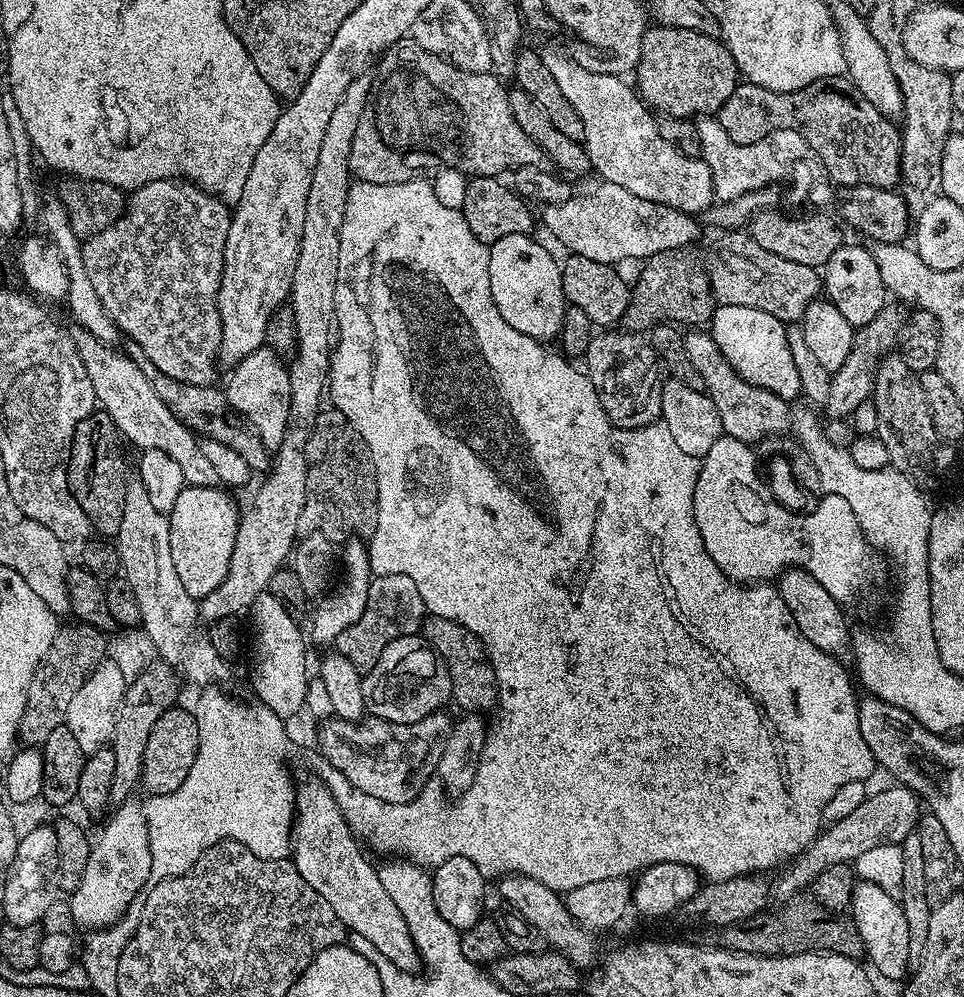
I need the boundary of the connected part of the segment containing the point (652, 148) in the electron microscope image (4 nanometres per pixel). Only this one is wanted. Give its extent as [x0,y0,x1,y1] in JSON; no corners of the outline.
[543,52,716,214]

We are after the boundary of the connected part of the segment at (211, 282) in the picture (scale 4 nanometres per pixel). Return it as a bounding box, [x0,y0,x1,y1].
[82,180,232,385]

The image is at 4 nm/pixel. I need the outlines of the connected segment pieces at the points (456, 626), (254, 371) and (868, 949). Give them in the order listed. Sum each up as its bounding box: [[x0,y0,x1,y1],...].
[[422,615,498,714],[226,347,290,450],[850,883,910,981]]

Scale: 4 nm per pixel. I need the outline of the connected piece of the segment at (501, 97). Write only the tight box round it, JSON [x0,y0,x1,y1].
[350,38,542,184]

